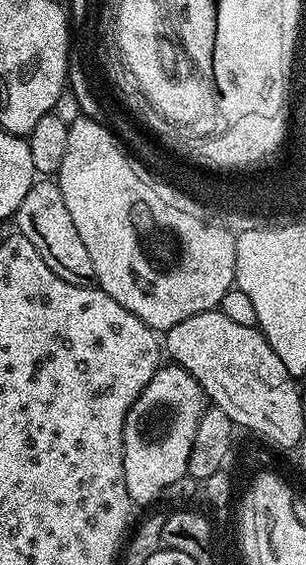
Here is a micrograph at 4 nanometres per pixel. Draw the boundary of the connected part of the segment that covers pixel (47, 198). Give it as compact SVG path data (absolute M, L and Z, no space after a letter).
M34 180L27 195L23 195L23 203L19 203L16 221L16 232L26 237L35 251L43 255L43 263L47 263L47 267L51 267L59 279L67 279L67 283L75 283L79 287L94 284L91 255L87 255L87 247L83 247L83 239L79 239L79 231L75 231L75 222L67 211L67 203L63 203L63 193L59 191L56 180Z

